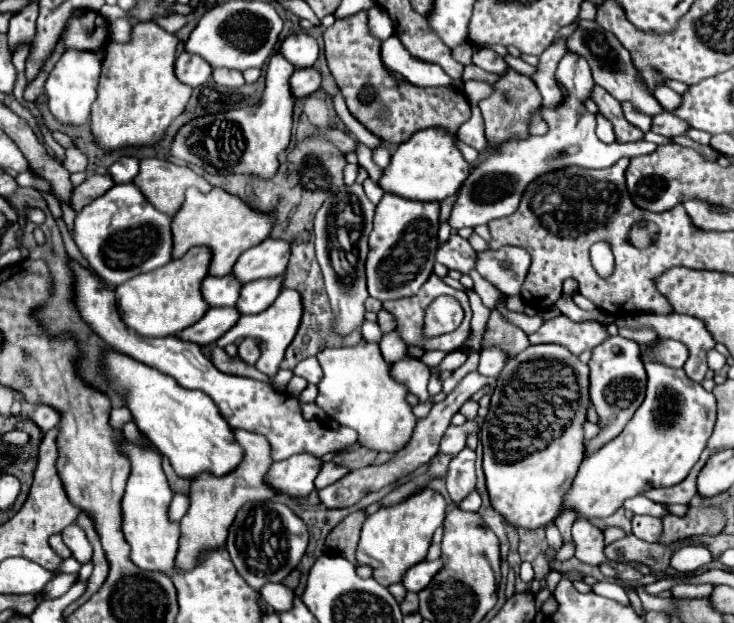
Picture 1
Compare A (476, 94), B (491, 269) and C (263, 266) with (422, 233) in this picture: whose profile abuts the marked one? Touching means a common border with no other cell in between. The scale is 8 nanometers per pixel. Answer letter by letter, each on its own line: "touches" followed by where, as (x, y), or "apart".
A: apart
B: apart
C: apart

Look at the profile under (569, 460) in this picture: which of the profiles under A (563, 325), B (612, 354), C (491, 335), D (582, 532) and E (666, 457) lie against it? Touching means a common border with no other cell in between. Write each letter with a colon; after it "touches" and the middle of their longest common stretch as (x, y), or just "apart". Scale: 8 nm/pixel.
A: touches (558, 344)
B: touches (588, 383)
C: touches (519, 352)
D: apart
E: touches (568, 486)

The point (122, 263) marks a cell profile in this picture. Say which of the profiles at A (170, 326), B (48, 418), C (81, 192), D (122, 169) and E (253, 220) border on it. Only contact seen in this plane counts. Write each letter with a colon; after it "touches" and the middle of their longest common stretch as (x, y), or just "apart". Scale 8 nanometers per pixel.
A: touches (142, 273)
B: apart
C: touches (95, 198)
D: touches (123, 183)
E: touches (171, 237)

